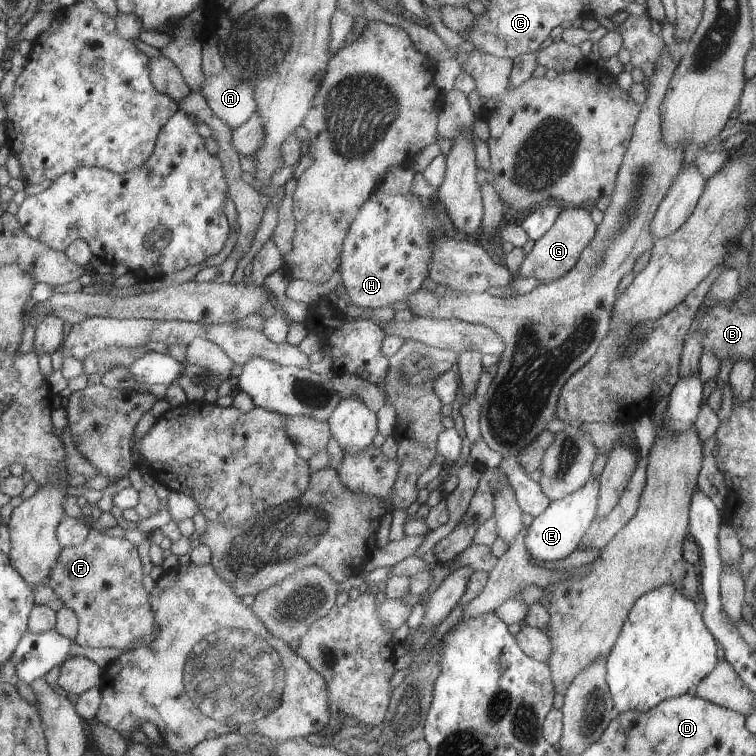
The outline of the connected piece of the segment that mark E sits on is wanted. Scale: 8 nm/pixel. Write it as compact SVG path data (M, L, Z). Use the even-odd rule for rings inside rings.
M591 475L580 490L562 500L552 501L548 508L534 518L524 531L524 544L530 556L542 562L556 562L579 549L584 534L595 521L596 508L599 508L599 489L600 479Z

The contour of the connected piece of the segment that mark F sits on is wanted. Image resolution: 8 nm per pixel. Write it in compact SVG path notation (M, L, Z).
M90 528L81 546L62 547L46 584L62 600L64 607L76 614L79 626L75 641L78 646L123 650L140 639L144 641L144 648L155 640L159 626L155 622L155 612L150 608L151 598L142 584L144 572L136 548L124 537L112 538L95 528Z

